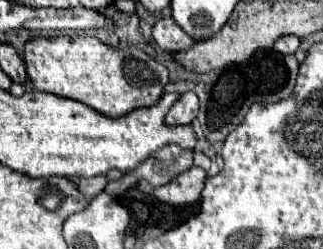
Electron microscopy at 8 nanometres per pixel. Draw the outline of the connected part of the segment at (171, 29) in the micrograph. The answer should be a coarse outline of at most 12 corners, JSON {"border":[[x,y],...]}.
{"border":[[159,18],[153,40],[165,52],[195,44],[173,18]]}

